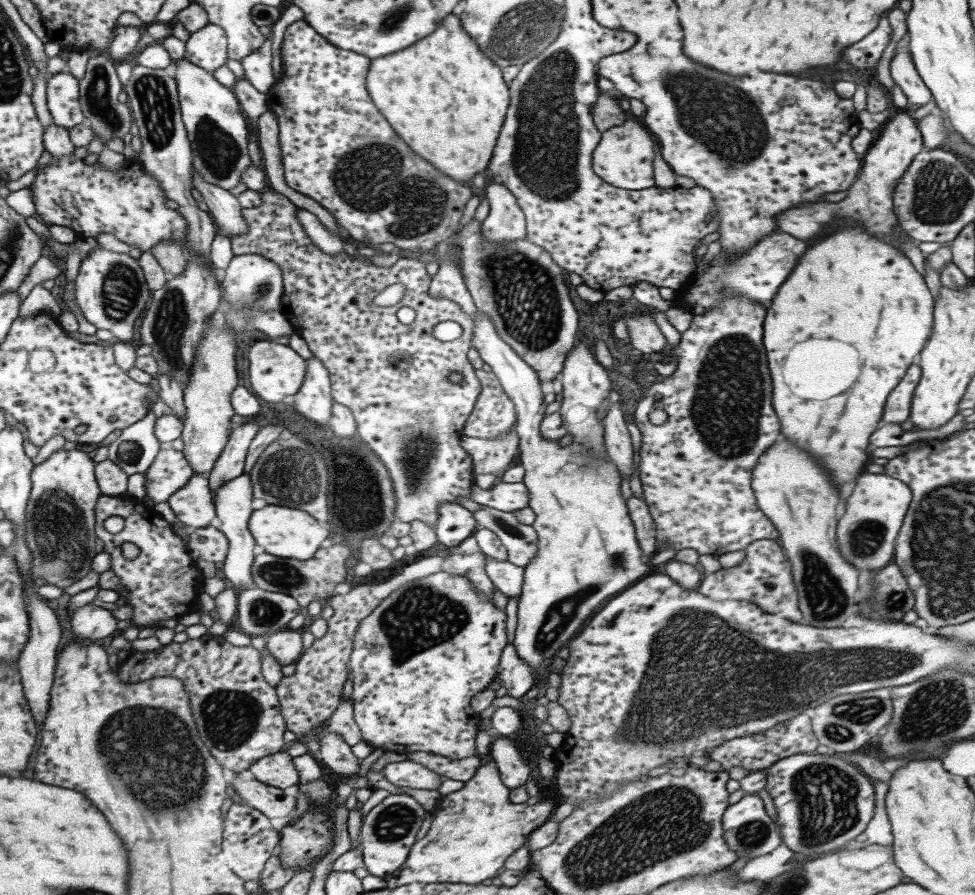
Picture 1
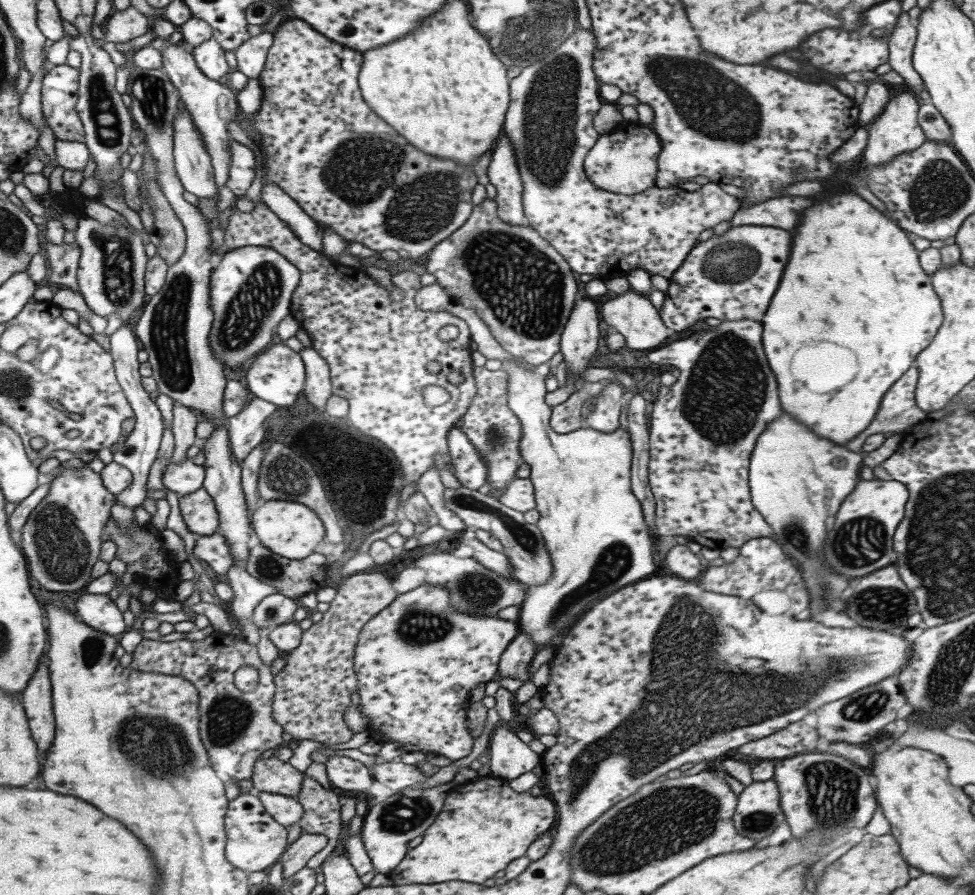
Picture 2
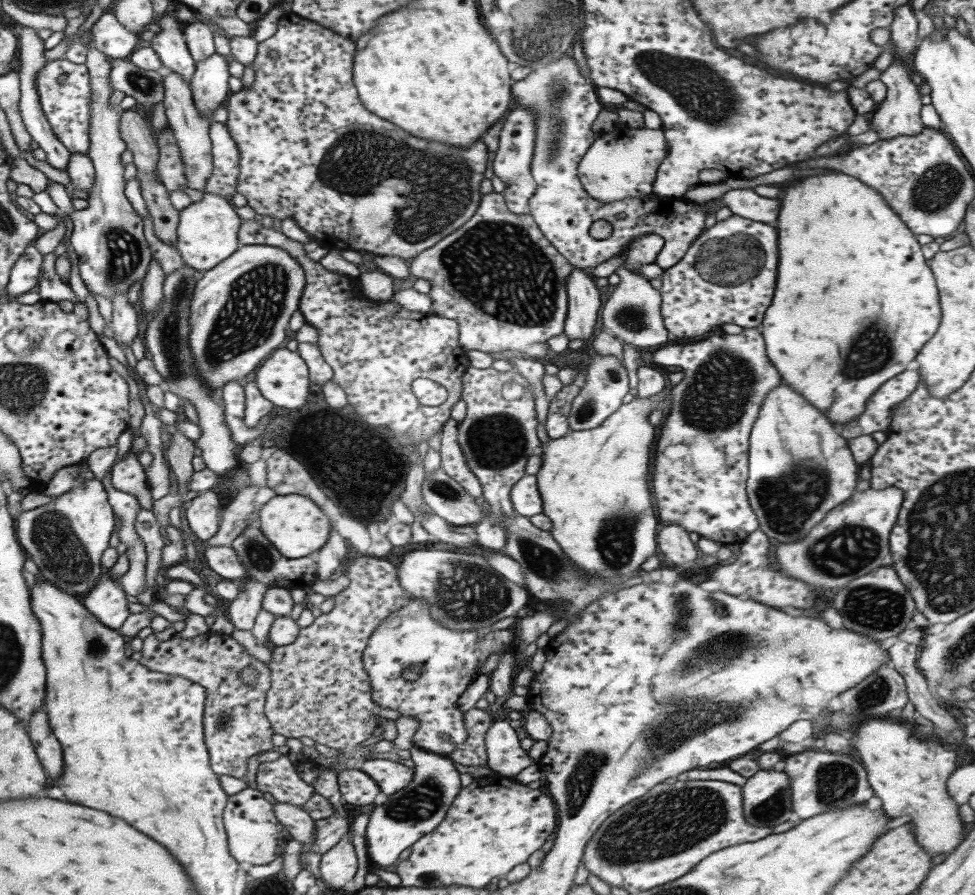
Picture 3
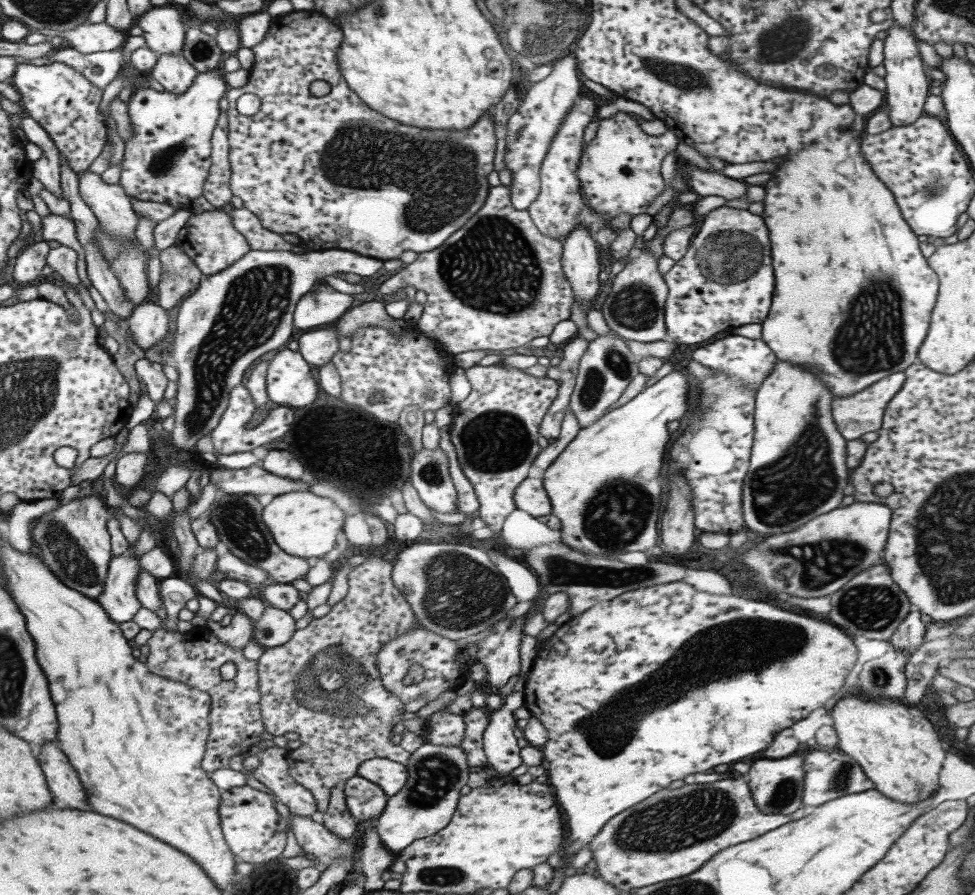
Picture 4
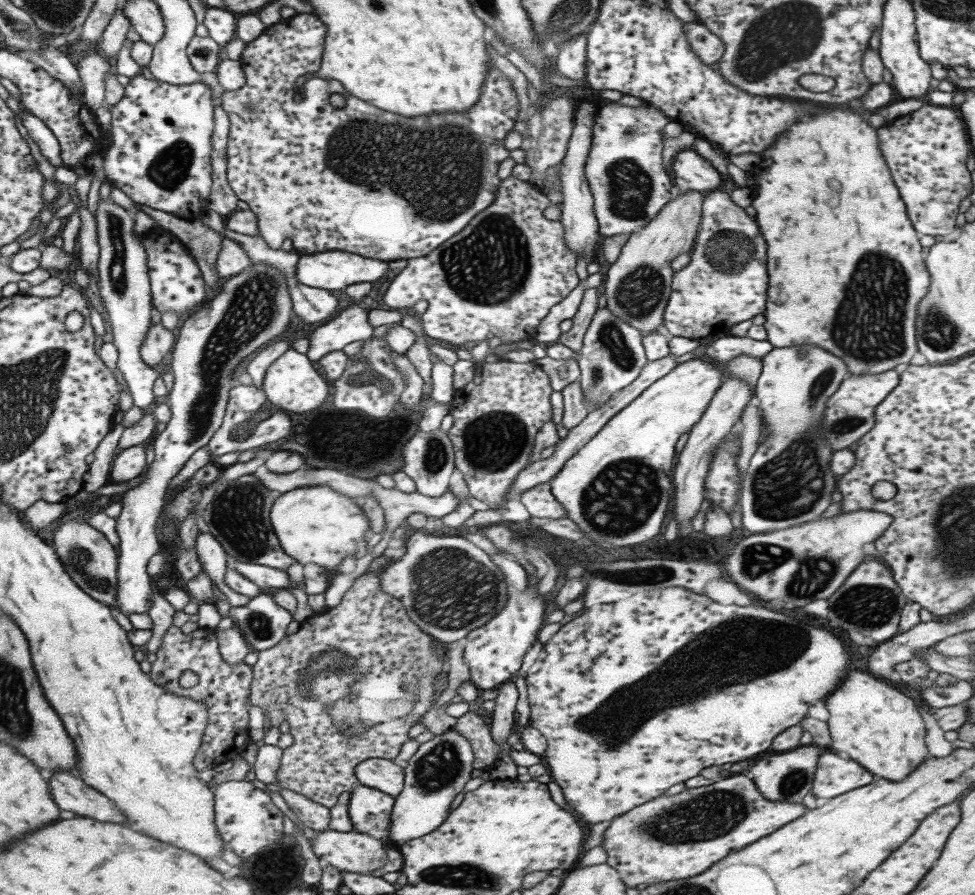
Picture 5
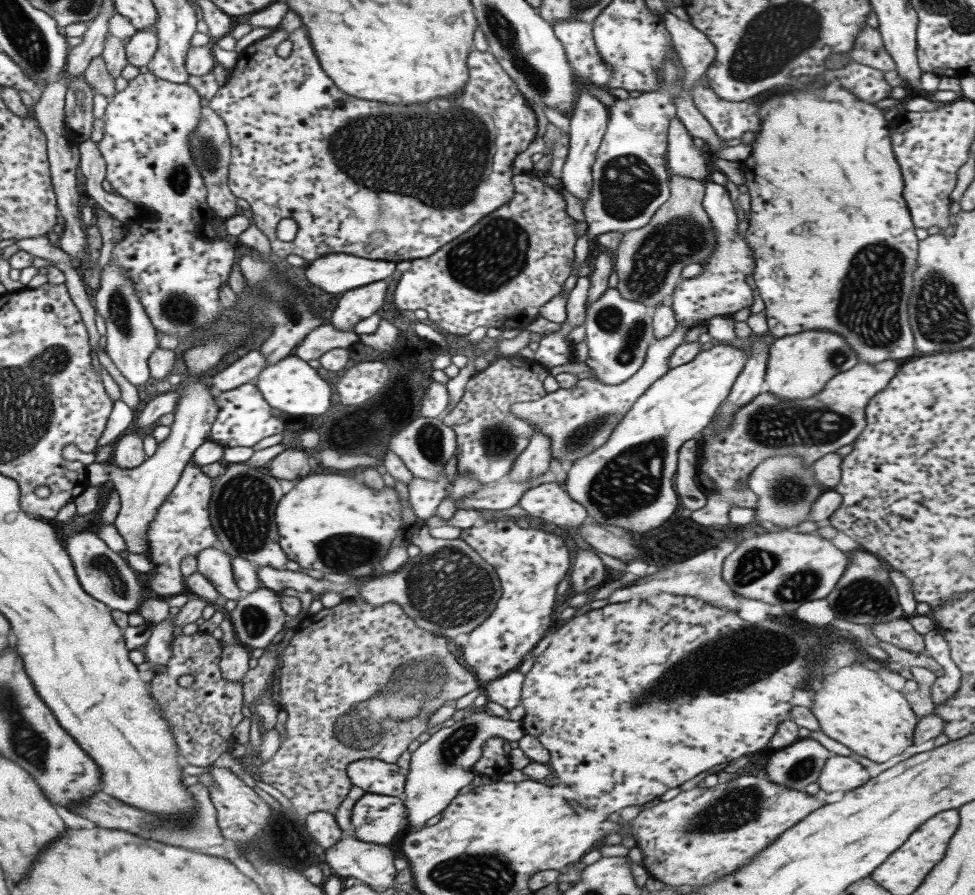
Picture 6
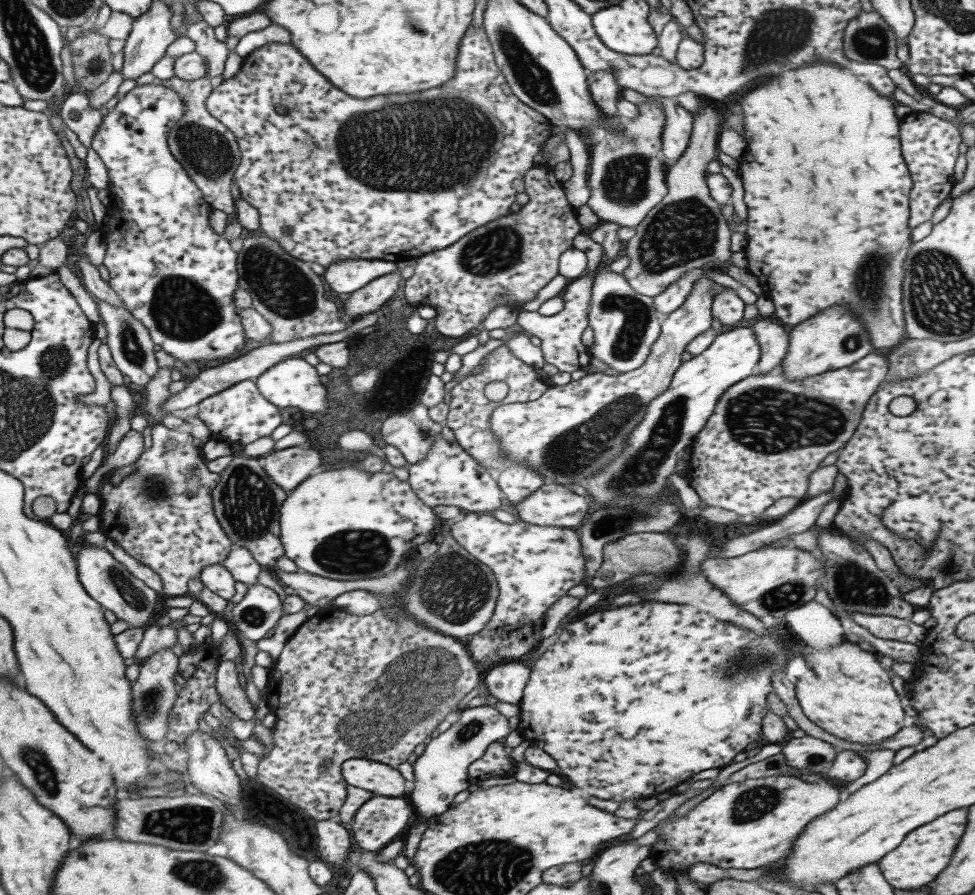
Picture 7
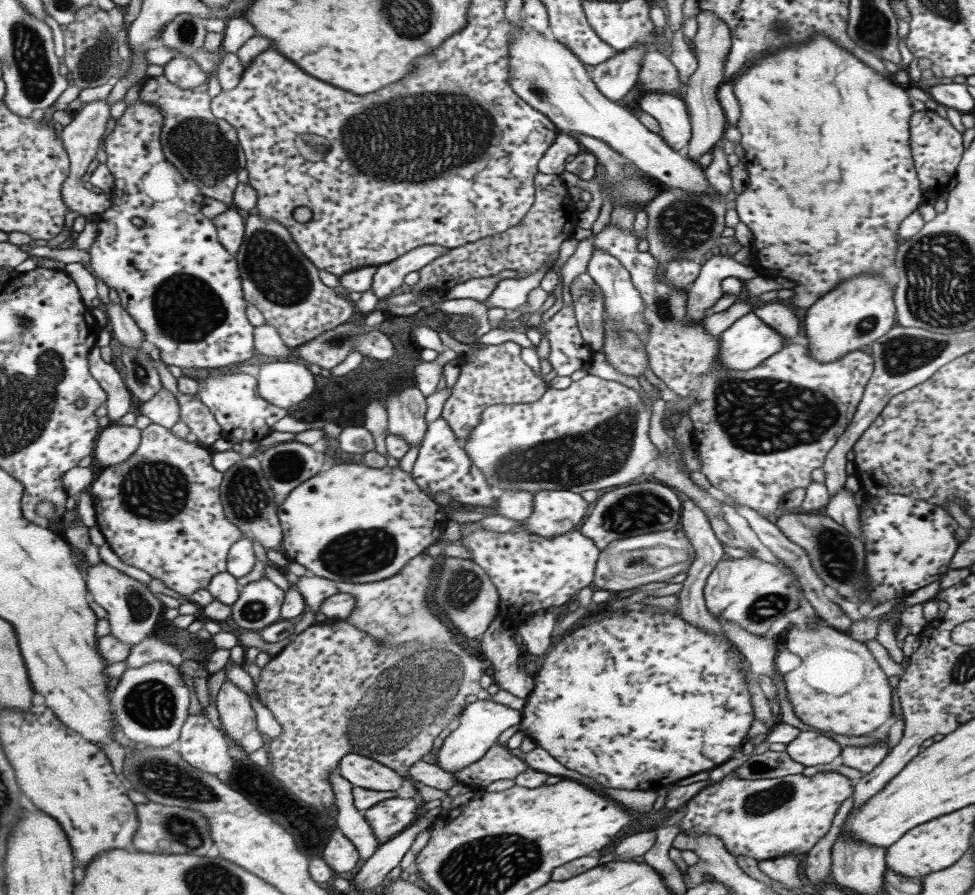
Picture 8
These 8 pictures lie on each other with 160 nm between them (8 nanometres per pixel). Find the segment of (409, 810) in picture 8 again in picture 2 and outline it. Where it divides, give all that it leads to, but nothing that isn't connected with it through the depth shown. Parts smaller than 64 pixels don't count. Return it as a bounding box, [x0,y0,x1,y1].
[324,755,373,794]

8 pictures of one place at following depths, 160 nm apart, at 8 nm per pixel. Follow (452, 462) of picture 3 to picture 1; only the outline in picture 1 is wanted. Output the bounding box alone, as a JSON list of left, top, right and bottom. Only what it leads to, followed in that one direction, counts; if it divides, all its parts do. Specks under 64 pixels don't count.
[460,426,518,475]

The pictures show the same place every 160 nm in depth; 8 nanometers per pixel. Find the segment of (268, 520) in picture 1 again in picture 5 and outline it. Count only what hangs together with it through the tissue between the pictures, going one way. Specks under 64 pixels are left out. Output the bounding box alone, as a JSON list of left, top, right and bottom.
[268,486,369,570]

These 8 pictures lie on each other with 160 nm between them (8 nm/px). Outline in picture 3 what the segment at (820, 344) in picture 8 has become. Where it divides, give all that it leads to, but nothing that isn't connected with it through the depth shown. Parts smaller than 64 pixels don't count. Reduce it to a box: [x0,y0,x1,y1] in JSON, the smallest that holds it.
[746,380,859,543]

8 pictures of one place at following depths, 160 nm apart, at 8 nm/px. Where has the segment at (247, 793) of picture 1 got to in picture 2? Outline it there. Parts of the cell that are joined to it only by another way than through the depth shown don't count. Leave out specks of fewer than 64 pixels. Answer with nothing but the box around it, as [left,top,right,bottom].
[258,792,303,827]

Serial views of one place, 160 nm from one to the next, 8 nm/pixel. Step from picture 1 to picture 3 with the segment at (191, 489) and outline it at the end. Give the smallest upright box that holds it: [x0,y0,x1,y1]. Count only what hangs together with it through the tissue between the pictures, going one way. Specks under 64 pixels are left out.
[184,490,219,540]

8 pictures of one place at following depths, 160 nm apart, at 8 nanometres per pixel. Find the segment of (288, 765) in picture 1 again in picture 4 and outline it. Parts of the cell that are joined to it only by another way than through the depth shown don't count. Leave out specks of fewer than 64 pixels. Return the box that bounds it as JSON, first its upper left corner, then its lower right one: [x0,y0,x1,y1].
[251,747,318,818]

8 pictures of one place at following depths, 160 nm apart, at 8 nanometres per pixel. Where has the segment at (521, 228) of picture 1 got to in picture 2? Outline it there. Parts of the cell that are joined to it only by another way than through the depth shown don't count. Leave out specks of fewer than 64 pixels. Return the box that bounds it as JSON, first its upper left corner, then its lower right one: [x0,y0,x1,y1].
[486,132,527,226]

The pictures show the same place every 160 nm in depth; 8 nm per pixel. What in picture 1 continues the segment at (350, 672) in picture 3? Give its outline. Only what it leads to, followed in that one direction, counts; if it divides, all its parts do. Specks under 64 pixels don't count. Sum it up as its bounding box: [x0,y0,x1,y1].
[274,585,380,738]

